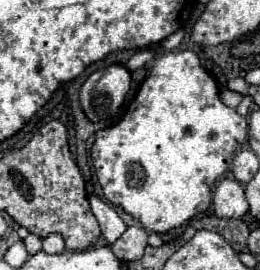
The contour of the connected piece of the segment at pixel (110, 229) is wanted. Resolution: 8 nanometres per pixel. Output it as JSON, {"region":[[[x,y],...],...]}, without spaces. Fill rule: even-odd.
{"region":[[[90,196],[90,204],[94,210],[94,216],[98,218],[100,226],[102,226],[102,234],[108,240],[108,244],[114,244],[124,232],[126,232],[126,224],[122,222],[122,218],[114,212],[114,208],[110,208],[106,202],[102,202],[98,196]]]}

